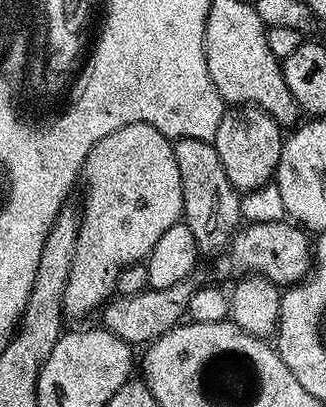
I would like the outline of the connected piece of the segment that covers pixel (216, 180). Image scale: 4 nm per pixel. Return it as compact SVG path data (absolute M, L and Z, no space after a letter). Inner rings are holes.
M184 137L175 139L173 145L176 166L180 166L184 222L196 238L199 253L221 253L229 245L234 233L239 231L244 220L240 193L232 186L232 182L228 182L224 162L220 162L220 154L216 154L211 141Z

